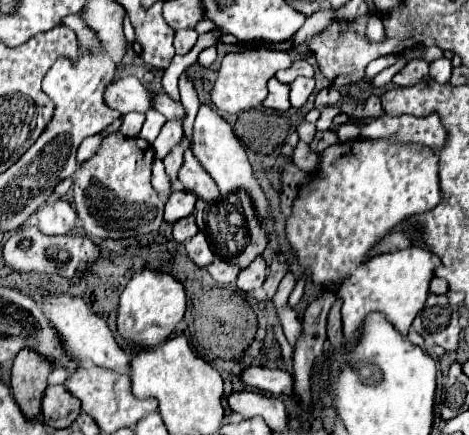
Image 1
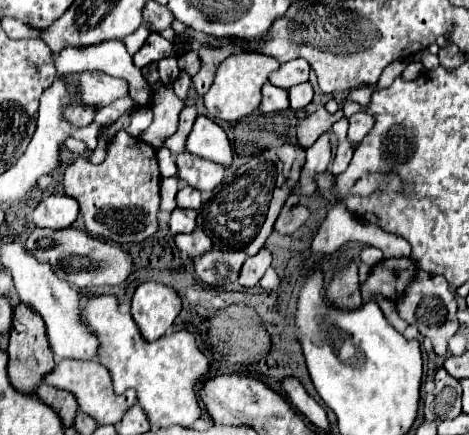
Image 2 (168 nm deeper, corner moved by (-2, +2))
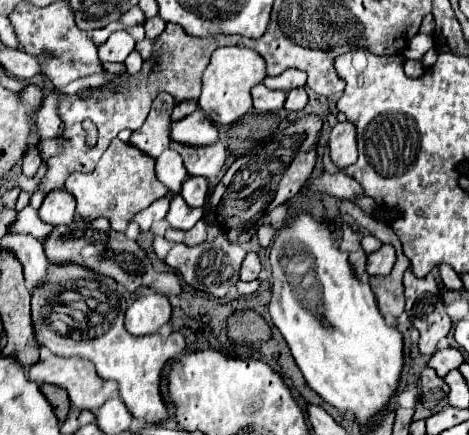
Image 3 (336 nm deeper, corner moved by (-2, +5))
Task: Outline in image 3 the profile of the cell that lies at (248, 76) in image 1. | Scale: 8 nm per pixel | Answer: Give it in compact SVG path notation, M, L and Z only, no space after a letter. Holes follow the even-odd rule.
M242 46L216 48L202 74L202 94L198 98L198 104L206 112L208 120L216 124L232 124L238 118L242 118L252 108L252 96L250 96L252 86L260 84L266 76L264 66L266 66L264 58L250 48Z

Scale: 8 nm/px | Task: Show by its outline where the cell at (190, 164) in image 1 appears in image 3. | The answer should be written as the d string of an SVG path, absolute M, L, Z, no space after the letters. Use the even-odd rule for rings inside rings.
M218 140L216 144L208 144L208 146L186 146L184 150L180 150L180 156L184 158L190 176L204 176L212 180L224 166L226 160L224 152L226 146Z

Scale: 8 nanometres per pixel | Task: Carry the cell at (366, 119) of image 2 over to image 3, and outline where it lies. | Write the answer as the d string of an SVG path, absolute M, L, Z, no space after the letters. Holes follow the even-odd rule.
M350 122L336 124L330 132L330 160L336 168L344 170L350 164L356 162L358 150L356 150L356 128Z

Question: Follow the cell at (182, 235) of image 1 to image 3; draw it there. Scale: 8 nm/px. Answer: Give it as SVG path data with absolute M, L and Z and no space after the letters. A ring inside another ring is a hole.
M176 194L166 214L166 222L176 230L190 230L198 220L202 220L202 216L204 208L190 208L188 204L184 204L184 198Z

